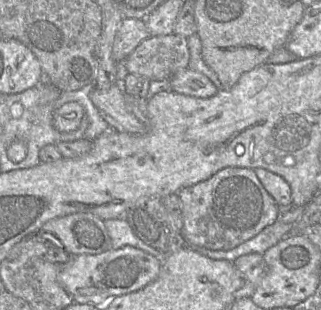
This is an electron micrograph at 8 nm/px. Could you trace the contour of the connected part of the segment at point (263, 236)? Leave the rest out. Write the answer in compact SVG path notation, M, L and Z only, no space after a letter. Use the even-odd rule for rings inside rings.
M276 221L274 224L265 227L253 238L245 241L231 250L210 250L198 246L187 247L214 260L234 262L237 258L247 254L263 254L267 249L276 245L284 237L288 236L292 228L293 224Z

